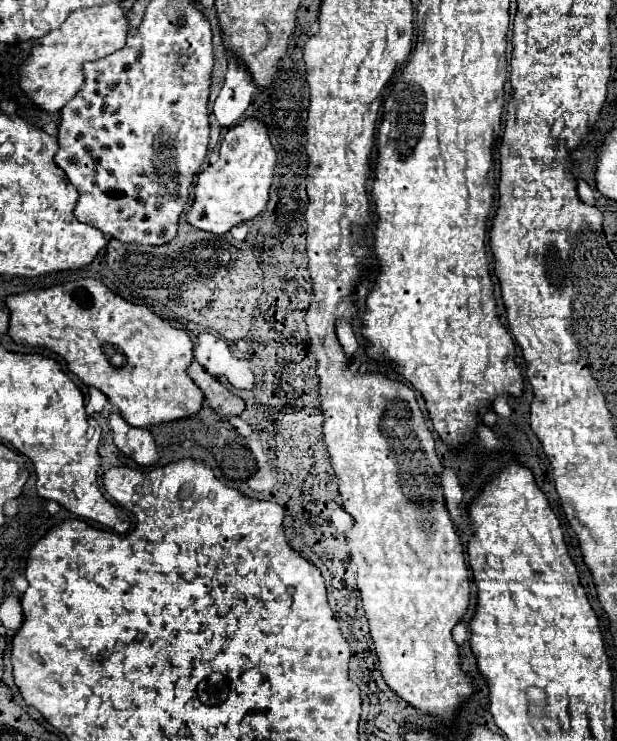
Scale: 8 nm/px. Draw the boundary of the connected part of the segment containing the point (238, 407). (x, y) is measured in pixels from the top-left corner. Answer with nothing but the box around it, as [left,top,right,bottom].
[187,362,245,418]

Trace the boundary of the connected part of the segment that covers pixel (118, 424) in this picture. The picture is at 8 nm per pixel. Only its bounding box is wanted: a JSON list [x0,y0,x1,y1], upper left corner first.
[109,412,157,466]

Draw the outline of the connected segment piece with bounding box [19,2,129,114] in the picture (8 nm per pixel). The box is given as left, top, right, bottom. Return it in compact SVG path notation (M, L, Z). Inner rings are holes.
M117 2L81 8L67 16L61 28L37 38L33 42L31 54L23 60L19 68L19 86L39 110L55 114L59 112L67 100L71 100L83 84L83 64L95 62L119 48L125 46L125 38L129 34L127 18Z

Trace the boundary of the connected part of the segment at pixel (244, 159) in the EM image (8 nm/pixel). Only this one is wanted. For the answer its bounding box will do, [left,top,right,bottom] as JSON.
[187,118,277,236]

